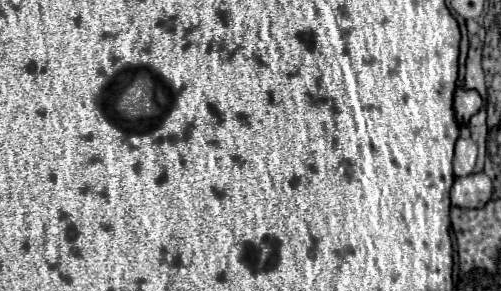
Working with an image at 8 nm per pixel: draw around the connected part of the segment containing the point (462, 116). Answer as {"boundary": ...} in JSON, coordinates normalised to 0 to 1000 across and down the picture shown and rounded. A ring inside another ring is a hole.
{"boundary":[[[910,302],[906,323],[906,385],[910,385],[910,412],[918,433],[930,433],[938,399],[950,392],[962,364],[962,337],[950,309],[934,309],[934,302]]]}

